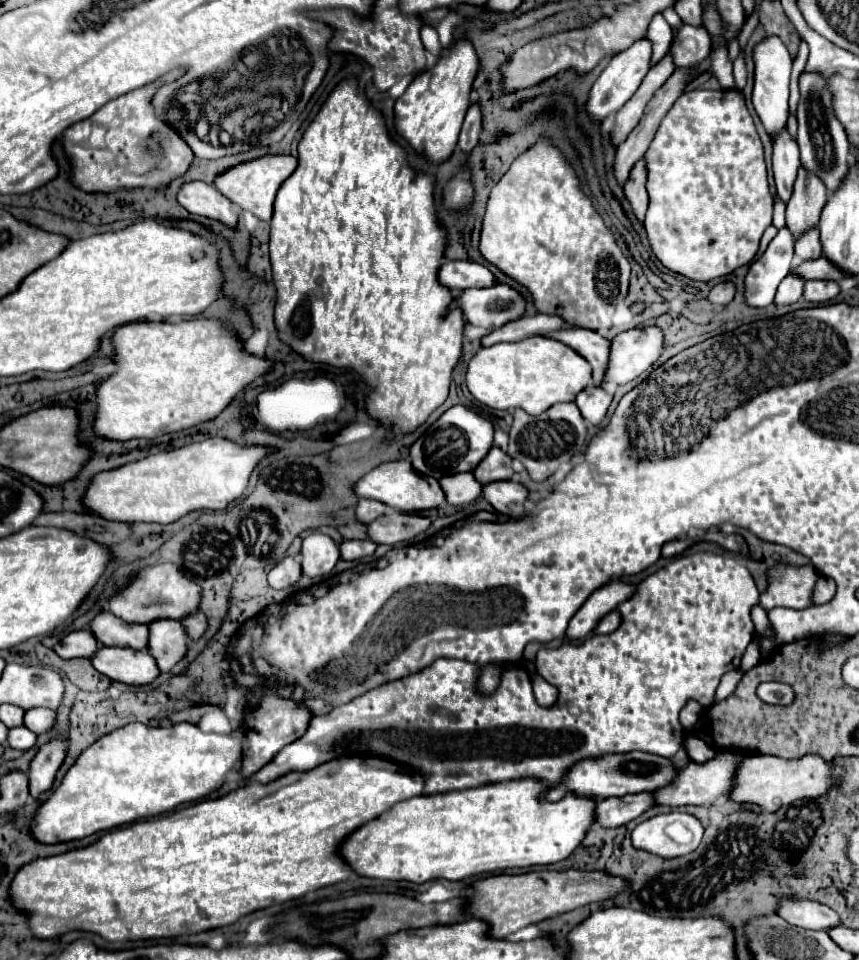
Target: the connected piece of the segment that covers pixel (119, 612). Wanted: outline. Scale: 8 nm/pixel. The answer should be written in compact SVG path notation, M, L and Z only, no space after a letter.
M162 563L142 569L126 589L118 591L110 599L110 613L124 619L126 623L142 623L142 625L150 625L152 621L158 619L186 621L190 613L196 613L200 609L200 593L202 593L200 585L188 581L188 577L184 577L184 573L176 569L176 565Z

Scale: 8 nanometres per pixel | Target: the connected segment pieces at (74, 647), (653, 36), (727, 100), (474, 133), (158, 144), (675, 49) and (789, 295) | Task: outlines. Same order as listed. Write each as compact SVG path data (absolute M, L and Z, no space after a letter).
M72 631L62 639L60 645L54 647L54 651L62 659L72 659L72 657L94 657L98 653L100 643L96 641L92 631Z
M656 13L656 17L652 17L650 25L648 25L648 39L652 41L652 63L660 61L670 43L672 43L672 27L666 23L666 19L662 17L662 13Z
M692 89L684 93L664 117L644 157L648 165L646 189L650 195L644 225L654 255L662 265L690 279L710 281L752 261L764 229L772 223L773 195L766 181L762 141L742 93L726 89Z
M474 103L474 105L470 105L468 115L464 119L458 149L466 151L466 153L472 151L474 145L478 143L478 139L480 139L480 131L482 131L482 107L480 107L480 103Z
M148 85L126 93L64 133L62 145L72 161L74 185L88 193L110 193L120 187L164 187L190 167L194 153L174 129L154 117L150 105L154 91L156 85Z
M684 25L678 31L676 41L672 43L672 55L676 67L690 67L700 63L710 53L710 35L704 27L696 29L694 25Z
M790 273L780 283L774 303L776 305L790 305L802 297L802 291L804 291L804 281L800 281L800 277L796 277L796 273Z

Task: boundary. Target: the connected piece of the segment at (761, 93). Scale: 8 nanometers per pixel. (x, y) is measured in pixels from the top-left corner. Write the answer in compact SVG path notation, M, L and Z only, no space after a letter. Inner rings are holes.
M764 37L760 43L754 45L752 61L756 67L752 105L762 119L766 133L772 137L786 125L786 119L788 119L788 85L790 85L790 73L792 73L792 57L786 45L778 37Z

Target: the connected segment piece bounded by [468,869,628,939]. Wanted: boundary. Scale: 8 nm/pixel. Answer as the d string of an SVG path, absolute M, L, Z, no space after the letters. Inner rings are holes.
M532 871L524 875L492 875L488 879L476 881L476 893L470 897L468 911L472 917L482 917L490 923L492 937L508 937L510 933L542 919L574 911L594 901L612 899L620 889L628 885L628 879L612 877L604 871Z

